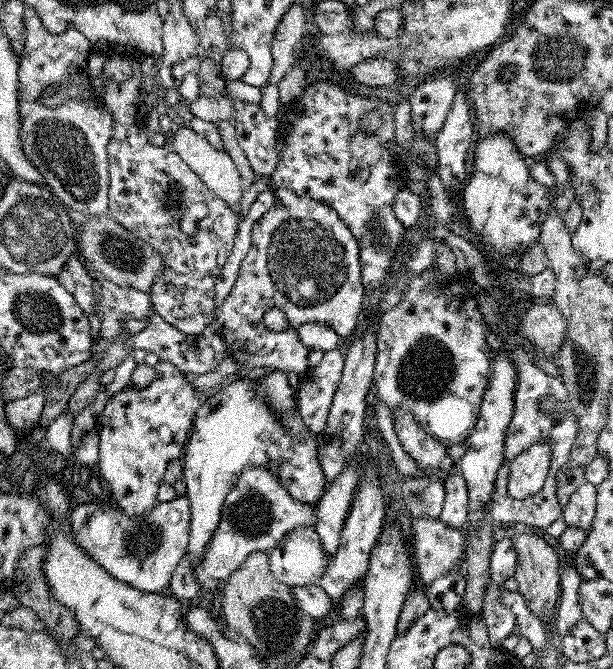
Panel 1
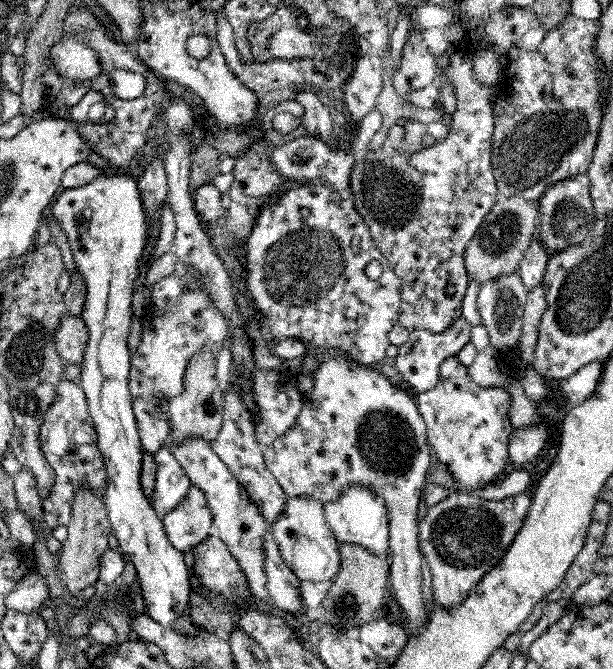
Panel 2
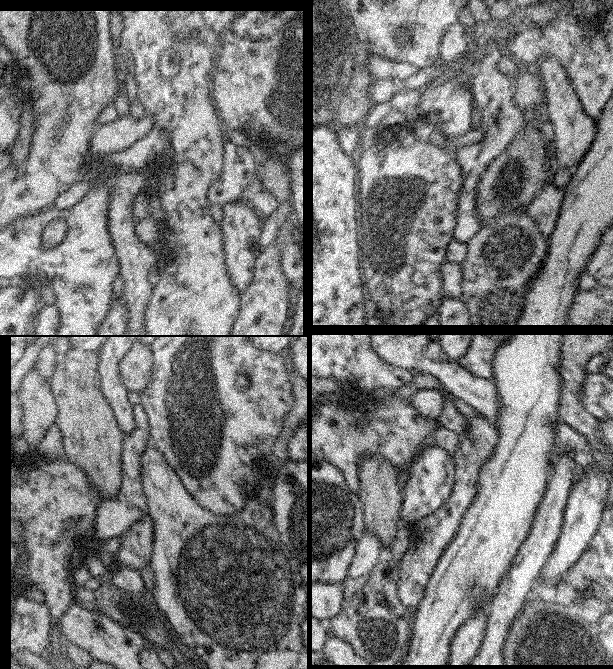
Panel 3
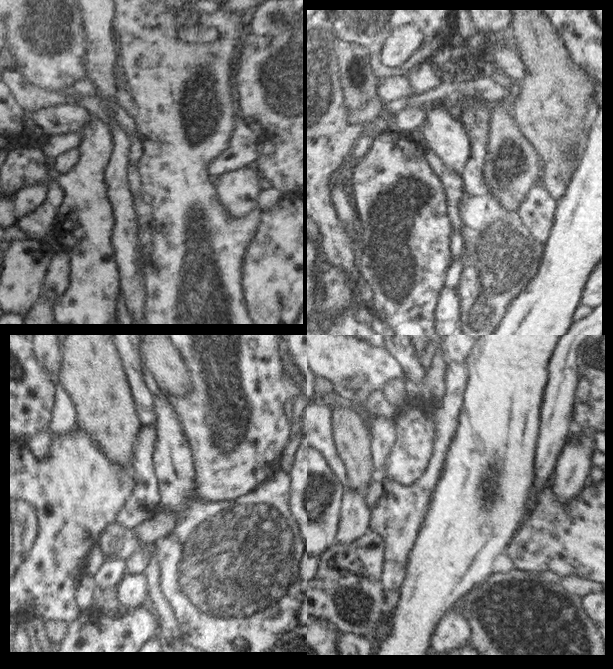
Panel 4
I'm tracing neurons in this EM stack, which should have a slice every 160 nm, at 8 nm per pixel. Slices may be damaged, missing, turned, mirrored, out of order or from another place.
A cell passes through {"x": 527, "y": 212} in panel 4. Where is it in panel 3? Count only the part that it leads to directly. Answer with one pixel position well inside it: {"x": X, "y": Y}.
{"x": 545, "y": 208}

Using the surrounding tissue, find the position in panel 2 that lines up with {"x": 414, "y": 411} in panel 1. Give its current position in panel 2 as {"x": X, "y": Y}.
{"x": 187, "y": 419}

